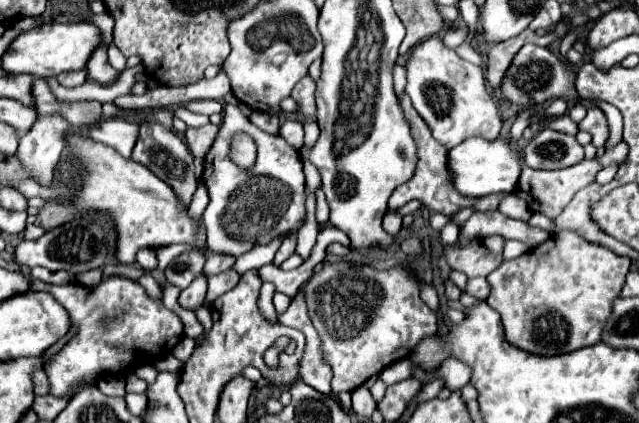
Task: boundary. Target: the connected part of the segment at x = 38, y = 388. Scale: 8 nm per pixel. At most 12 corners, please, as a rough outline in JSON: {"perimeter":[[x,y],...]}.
{"perimeter":[[44,371],[34,373],[36,395],[48,393],[48,377]]}

